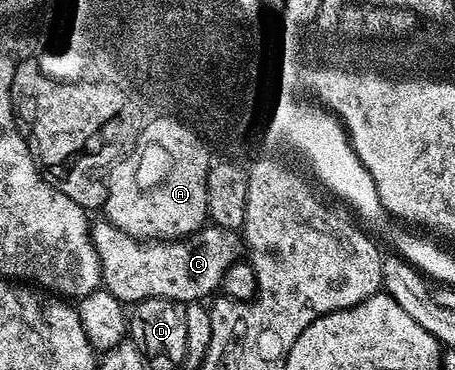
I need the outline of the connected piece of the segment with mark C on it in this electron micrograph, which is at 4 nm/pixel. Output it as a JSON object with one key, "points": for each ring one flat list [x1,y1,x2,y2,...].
{"points":[[107,221,94,222,89,228,89,235,95,245,95,253,99,257,101,266,101,281,104,290,120,299,122,304,136,305,144,299,176,299,178,303,186,305,204,300,204,295,212,296,220,288,227,269,238,262,243,255,243,239,236,231,228,231,222,227,206,225,193,235,186,235,183,239,167,239,164,241,146,241,136,239,123,233,115,225]]}

